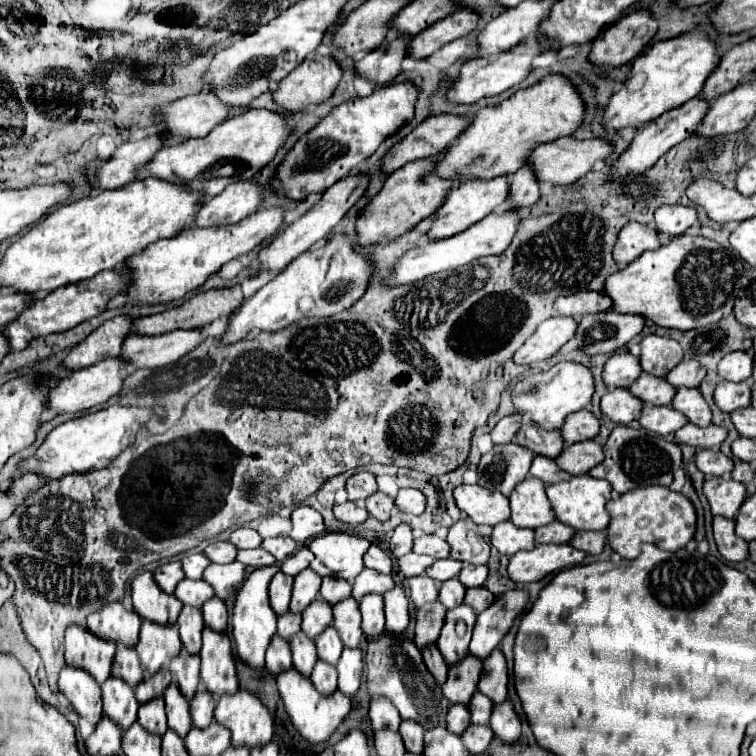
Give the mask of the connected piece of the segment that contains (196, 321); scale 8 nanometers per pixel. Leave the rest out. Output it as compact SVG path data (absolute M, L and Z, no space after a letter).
M240 285L230 287L230 289L212 289L208 293L198 293L192 299L184 301L180 307L172 307L172 309L166 309L162 313L156 313L156 315L136 319L136 323L132 323L132 331L130 333L138 333L138 335L162 335L162 333L170 333L174 329L202 329L204 325L212 323L214 319L218 319L218 317L238 309L242 305L242 299L244 297L240 293Z

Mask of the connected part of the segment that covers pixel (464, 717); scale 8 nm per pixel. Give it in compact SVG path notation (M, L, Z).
M452 705L448 709L444 725L446 725L446 729L450 729L450 733L462 735L462 731L470 725L470 711L468 711L468 707L466 705Z

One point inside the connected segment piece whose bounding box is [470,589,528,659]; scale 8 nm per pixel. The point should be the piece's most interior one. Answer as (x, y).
(492, 625)

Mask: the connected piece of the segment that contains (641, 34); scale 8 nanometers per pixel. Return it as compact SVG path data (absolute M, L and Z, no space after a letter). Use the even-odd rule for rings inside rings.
M630 11L594 39L588 59L602 69L622 67L646 49L656 29L658 23L648 11Z

